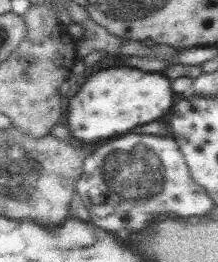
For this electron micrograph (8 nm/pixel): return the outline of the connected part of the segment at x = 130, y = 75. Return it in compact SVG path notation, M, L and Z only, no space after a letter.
M113 66L83 78L81 89L66 99L64 121L74 137L86 143L106 141L166 115L174 105L172 94L171 80L161 72Z

